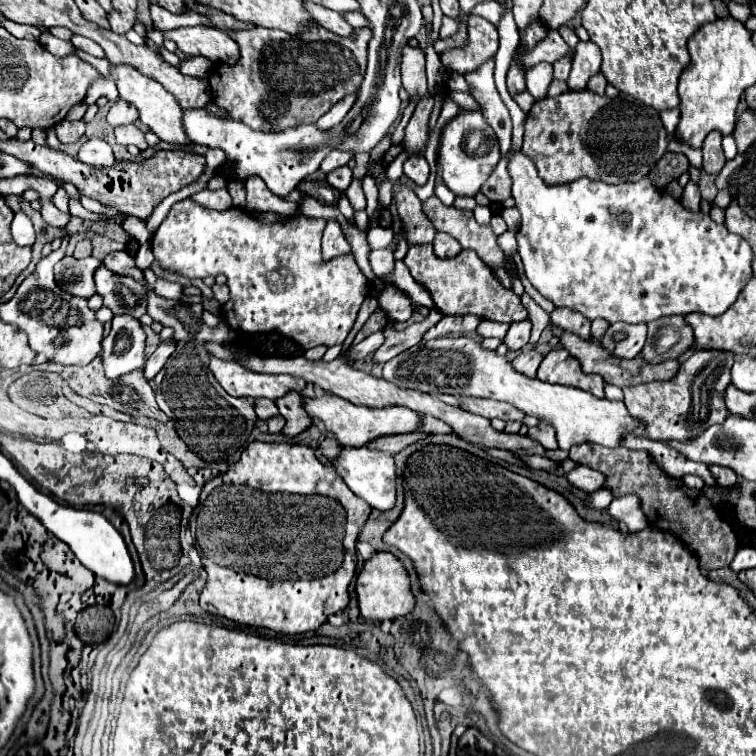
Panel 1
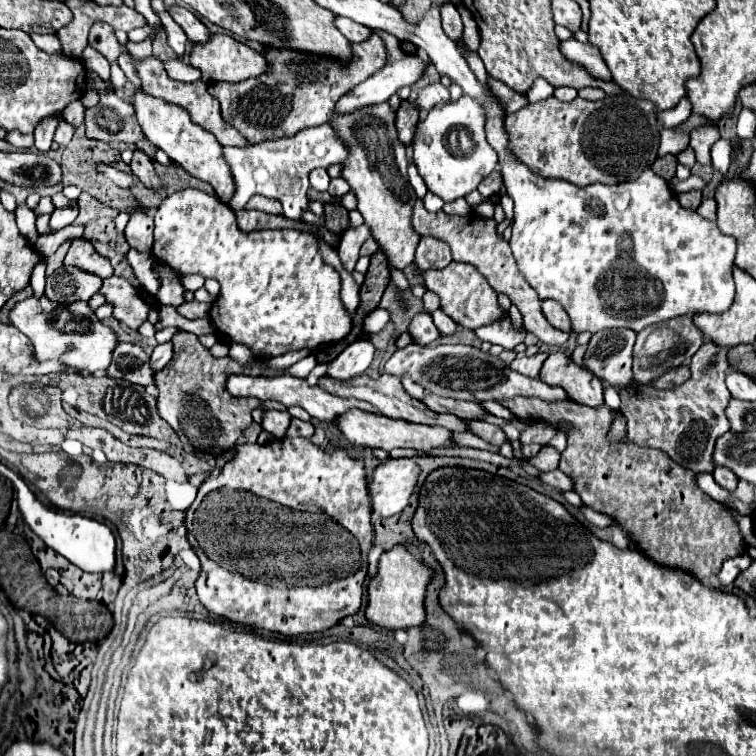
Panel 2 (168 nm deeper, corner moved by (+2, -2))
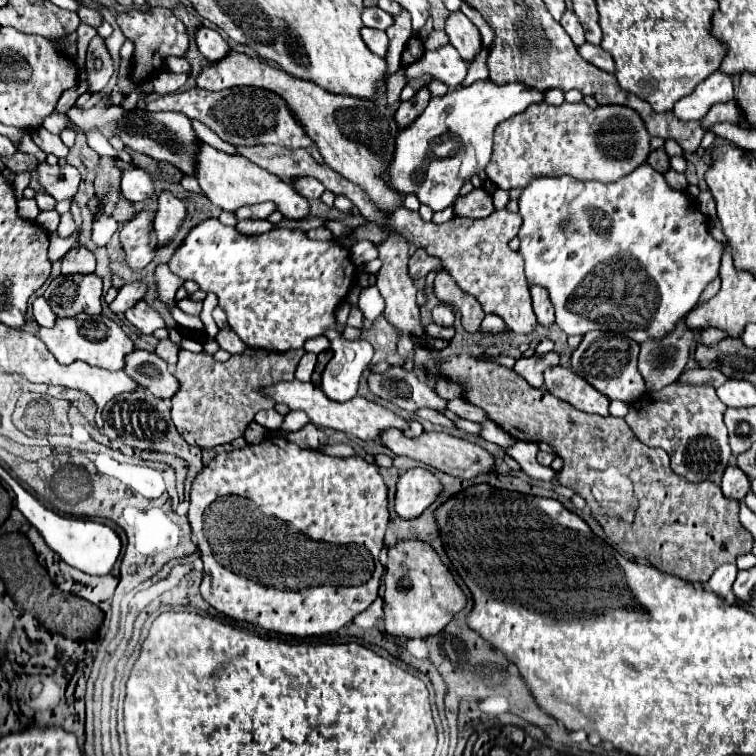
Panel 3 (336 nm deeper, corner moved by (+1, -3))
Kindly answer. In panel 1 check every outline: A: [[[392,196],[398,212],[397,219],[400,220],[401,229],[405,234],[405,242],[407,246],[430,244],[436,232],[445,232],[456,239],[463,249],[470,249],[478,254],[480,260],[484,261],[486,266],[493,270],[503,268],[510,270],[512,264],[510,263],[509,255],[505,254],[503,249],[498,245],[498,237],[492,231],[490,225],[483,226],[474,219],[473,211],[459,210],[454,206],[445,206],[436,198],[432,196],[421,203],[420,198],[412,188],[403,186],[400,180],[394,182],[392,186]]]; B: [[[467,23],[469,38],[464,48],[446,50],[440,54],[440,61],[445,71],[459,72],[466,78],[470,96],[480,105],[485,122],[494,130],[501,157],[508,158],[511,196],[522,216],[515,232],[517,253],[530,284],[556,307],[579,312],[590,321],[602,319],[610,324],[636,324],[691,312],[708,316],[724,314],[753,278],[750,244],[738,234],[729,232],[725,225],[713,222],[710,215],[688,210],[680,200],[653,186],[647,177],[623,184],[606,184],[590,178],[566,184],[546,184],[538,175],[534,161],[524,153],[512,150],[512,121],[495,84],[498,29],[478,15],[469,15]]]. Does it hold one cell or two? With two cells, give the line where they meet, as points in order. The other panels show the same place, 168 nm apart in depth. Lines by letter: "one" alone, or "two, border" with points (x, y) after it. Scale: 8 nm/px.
A: two, border (421, 203), (421, 211), (437, 230)
B: two, border (494, 58), (491, 57), (476, 69), (463, 75)

